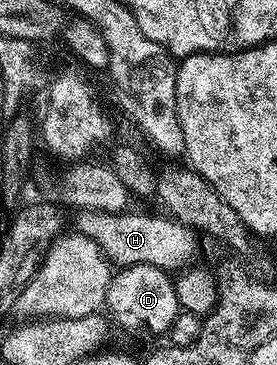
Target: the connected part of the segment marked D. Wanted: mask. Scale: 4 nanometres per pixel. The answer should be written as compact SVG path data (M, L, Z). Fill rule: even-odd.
M140 264L119 269L108 284L105 313L115 318L126 330L146 330L150 334L165 335L172 320L180 312L171 275L159 266Z

